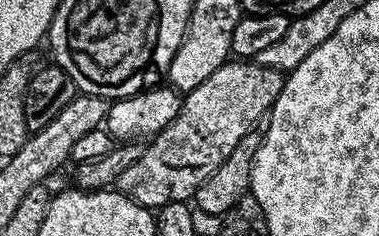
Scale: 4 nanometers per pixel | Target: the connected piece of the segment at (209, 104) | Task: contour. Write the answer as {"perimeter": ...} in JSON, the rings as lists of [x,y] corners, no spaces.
{"perimeter":[[[227,61],[204,85],[185,92],[176,121],[145,144],[140,161],[120,173],[117,190],[142,207],[157,209],[169,203],[193,200],[196,189],[240,145],[240,137],[267,118],[284,82],[283,72],[271,71],[257,61]]]}

